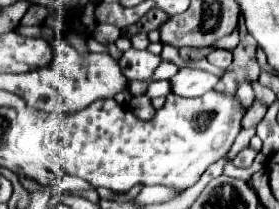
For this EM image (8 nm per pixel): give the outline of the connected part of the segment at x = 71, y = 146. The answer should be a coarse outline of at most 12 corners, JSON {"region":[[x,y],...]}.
{"region":[[235,96],[115,100],[55,128],[65,174],[127,192],[193,186],[241,130]]}

